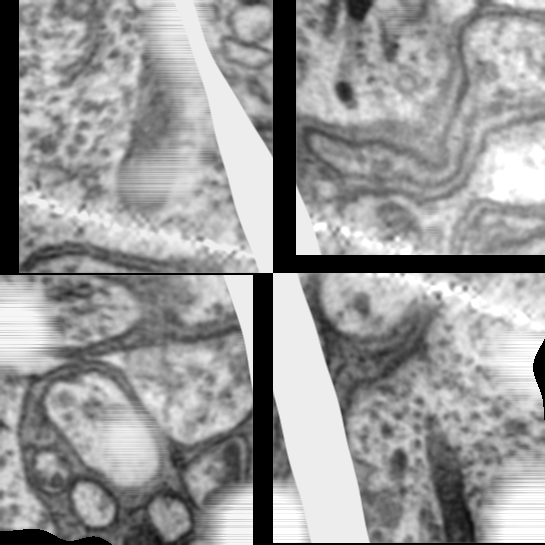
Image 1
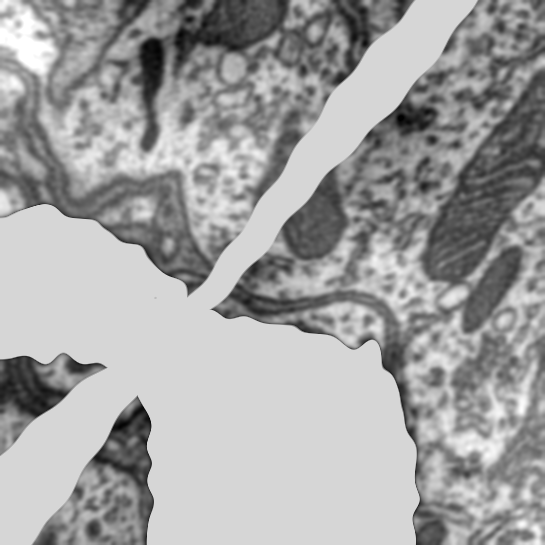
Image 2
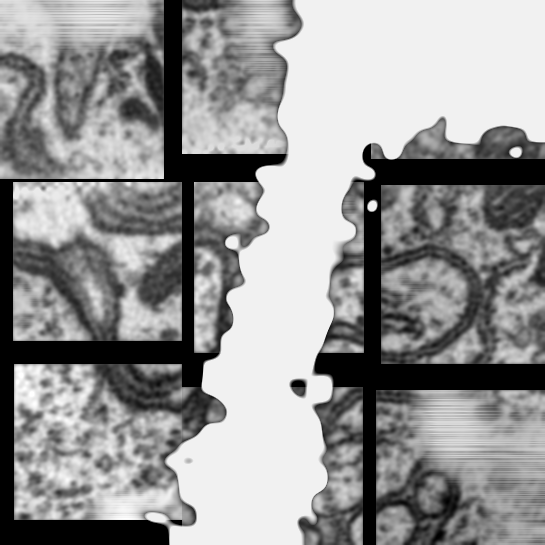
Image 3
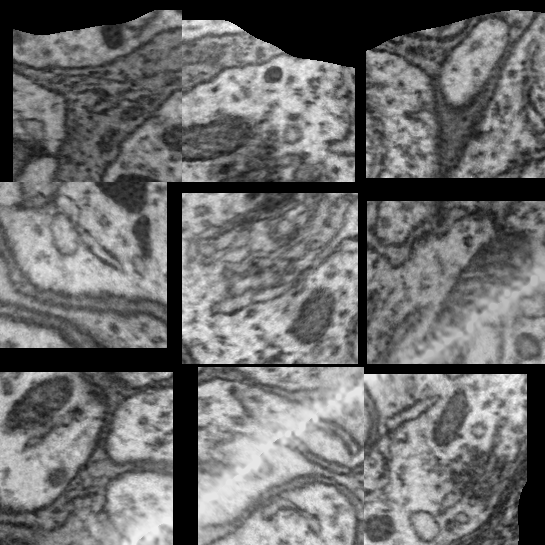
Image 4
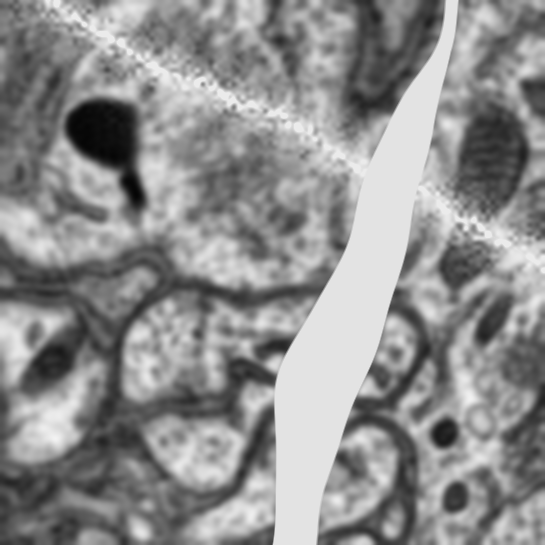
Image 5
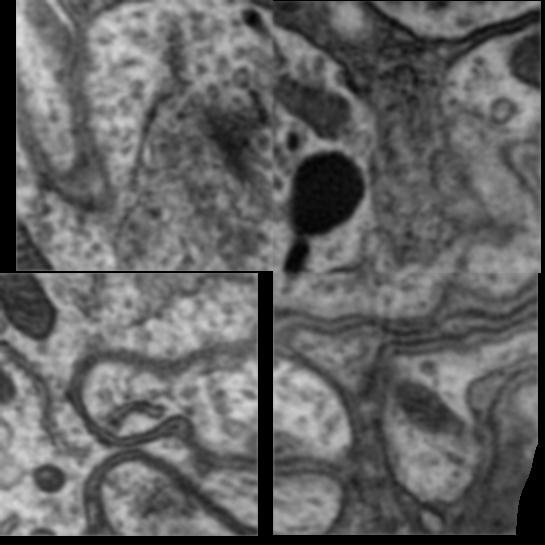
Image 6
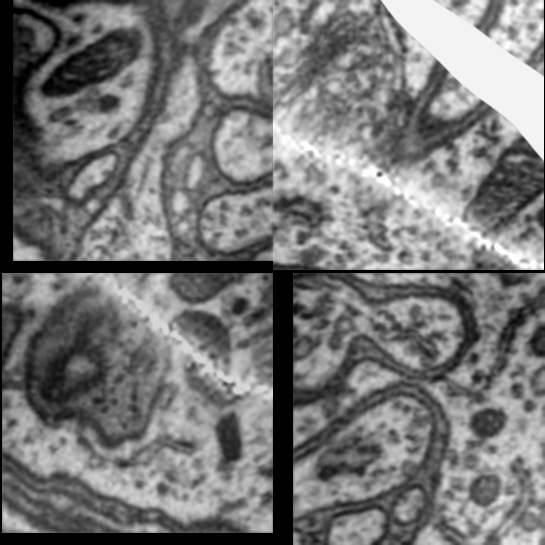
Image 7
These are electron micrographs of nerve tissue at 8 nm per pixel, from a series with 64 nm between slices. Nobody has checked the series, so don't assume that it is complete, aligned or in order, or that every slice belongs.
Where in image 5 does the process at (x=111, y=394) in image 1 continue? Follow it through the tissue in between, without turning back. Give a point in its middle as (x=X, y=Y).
(x=263, y=500)

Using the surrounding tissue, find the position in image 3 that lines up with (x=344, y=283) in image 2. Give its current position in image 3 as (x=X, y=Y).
(x=416, y=234)

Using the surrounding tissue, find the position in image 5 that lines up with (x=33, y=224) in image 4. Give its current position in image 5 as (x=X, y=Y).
(x=16, y=200)

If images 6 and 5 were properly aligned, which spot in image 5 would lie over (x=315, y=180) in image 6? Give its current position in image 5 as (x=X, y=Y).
(x=117, y=121)

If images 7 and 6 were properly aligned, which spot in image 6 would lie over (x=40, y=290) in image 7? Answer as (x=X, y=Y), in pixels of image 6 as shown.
(x=518, y=136)

